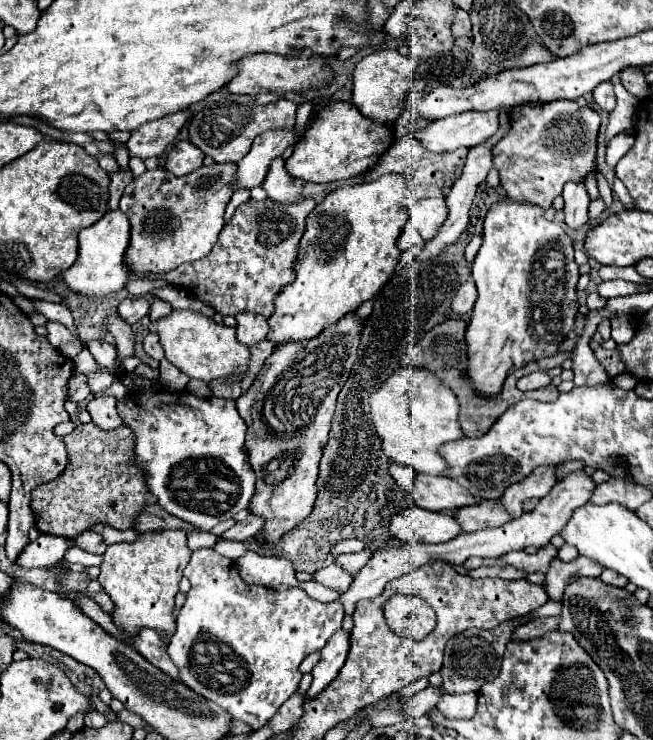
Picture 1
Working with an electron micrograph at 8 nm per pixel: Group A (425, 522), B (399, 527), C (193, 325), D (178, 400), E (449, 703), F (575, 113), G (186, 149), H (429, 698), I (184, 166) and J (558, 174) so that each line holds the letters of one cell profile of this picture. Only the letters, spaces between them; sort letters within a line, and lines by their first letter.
A B
C
D
E
F J
G I
H

